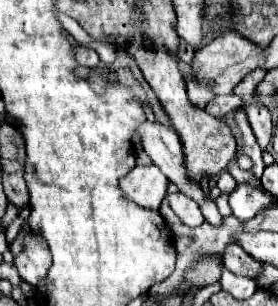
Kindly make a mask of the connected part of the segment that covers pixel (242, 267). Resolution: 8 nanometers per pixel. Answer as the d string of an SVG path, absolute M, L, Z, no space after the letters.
M228 244L224 254L222 254L222 262L224 266L238 276L248 276L248 278L258 278L262 272L262 262L254 260L248 252L242 250L242 246L238 244Z

